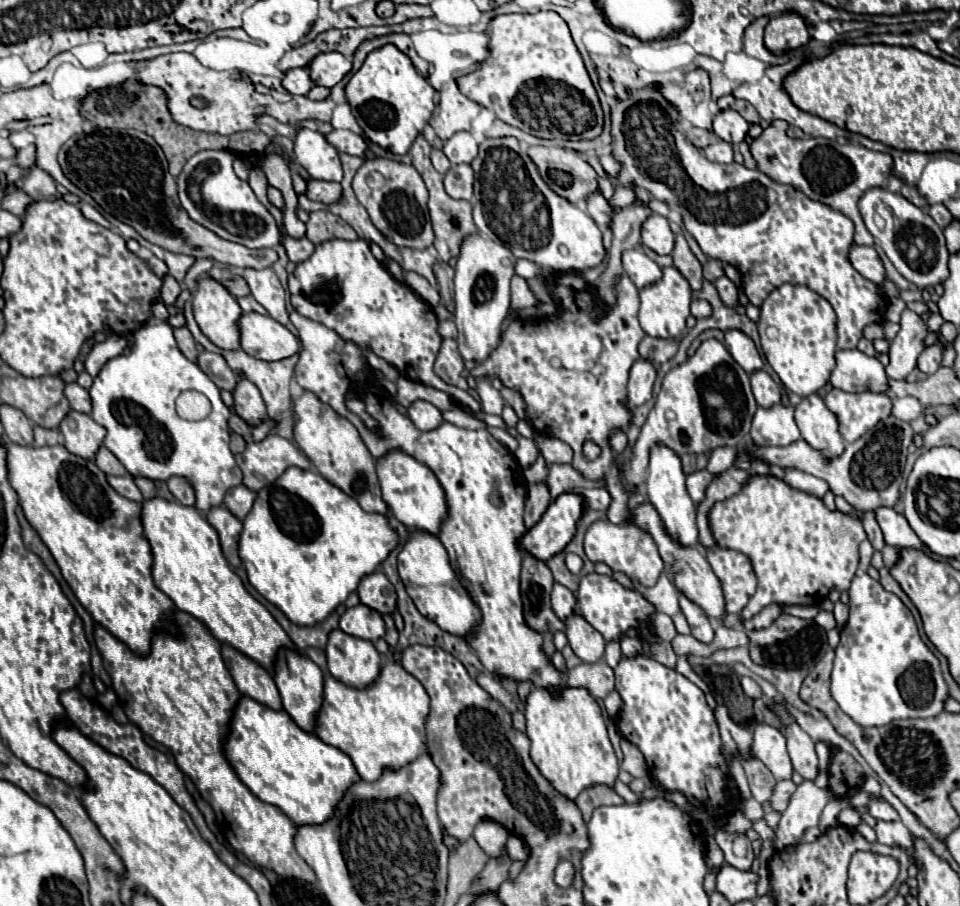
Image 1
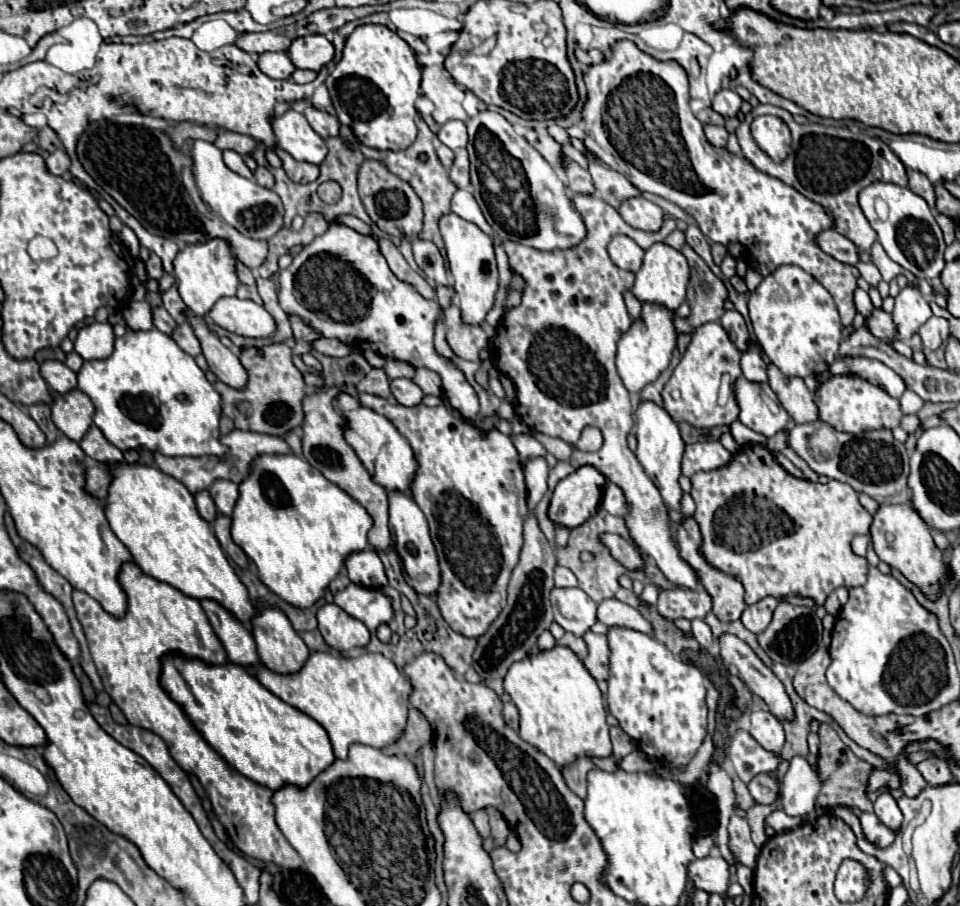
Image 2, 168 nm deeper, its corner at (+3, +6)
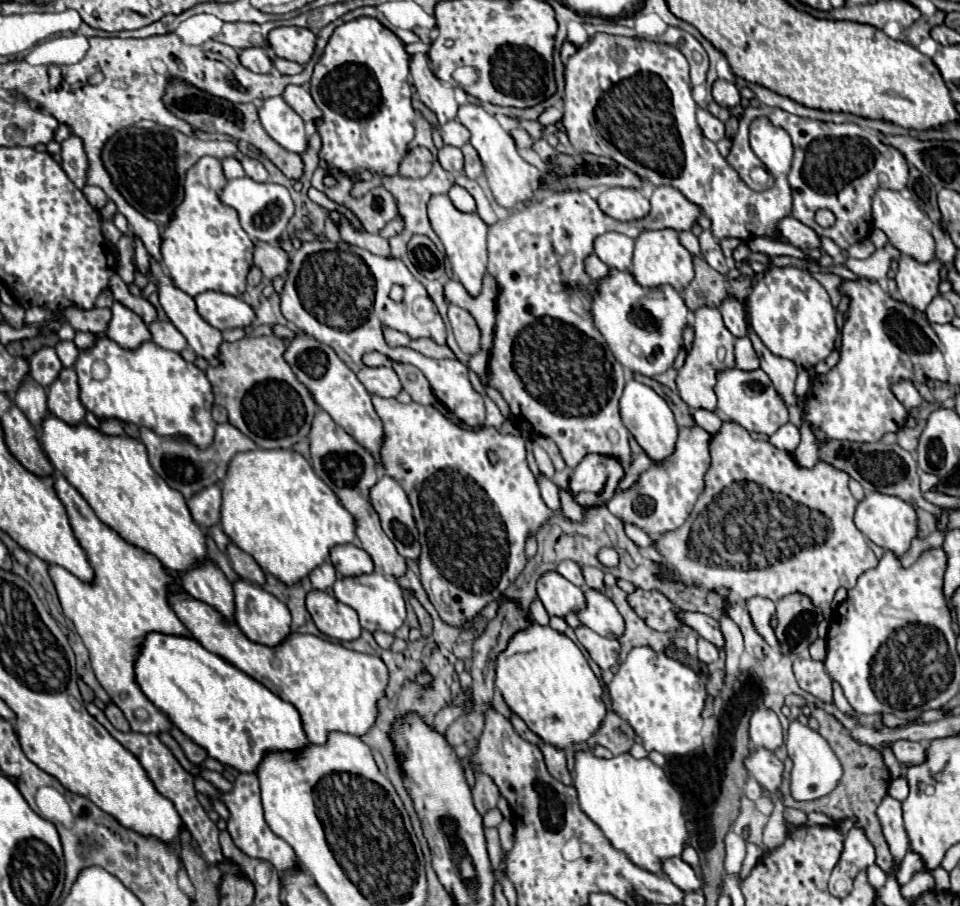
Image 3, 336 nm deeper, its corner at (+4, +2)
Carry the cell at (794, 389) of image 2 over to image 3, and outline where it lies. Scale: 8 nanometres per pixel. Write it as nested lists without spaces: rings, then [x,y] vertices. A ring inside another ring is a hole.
[[[748,326],[748,338],[752,340],[754,350],[756,350],[758,356],[760,356],[760,368],[772,378],[772,382],[774,382],[776,390],[780,390],[784,402],[786,402],[788,406],[798,404],[798,398],[794,396],[794,380],[796,380],[796,372],[798,372],[796,364],[794,364],[792,360],[788,360],[788,358],[780,358],[780,356],[776,356],[776,354],[772,354],[772,352],[762,344],[762,340],[754,334],[754,330],[752,330],[750,326]]]

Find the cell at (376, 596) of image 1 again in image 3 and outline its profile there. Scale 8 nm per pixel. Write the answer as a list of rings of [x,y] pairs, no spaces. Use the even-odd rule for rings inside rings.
[[[340,544],[330,550],[330,562],[342,576],[370,574],[374,570],[372,558],[364,554],[364,550],[356,544]]]

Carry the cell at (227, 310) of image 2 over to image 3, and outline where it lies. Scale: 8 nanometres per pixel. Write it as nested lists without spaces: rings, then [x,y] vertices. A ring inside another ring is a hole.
[[[208,290],[194,296],[198,314],[218,330],[246,328],[254,322],[254,310],[236,296]]]

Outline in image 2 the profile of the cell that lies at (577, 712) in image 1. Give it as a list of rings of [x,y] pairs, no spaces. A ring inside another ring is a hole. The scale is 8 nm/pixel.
[[[555,646],[547,652],[535,652],[533,656],[515,662],[505,676],[505,692],[511,696],[521,714],[521,738],[551,758],[561,770],[571,766],[577,758],[609,758],[611,740],[609,726],[605,722],[603,696],[595,678],[585,670],[583,662],[565,646]]]

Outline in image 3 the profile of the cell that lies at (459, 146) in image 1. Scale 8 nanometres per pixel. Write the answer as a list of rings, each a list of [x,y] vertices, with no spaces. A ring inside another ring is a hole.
[[[450,120],[444,126],[440,126],[440,134],[442,134],[444,144],[456,146],[456,148],[464,146],[470,140],[470,132],[466,126],[462,126],[460,120]]]

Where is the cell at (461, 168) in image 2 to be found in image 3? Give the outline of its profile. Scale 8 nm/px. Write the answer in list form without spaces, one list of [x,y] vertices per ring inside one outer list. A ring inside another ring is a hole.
[[[464,144],[464,146],[462,146],[462,152],[464,152],[464,174],[466,174],[468,178],[476,180],[476,178],[482,174],[482,170],[484,170],[482,160],[480,160],[480,156],[478,156],[478,152],[474,150],[472,144]]]

